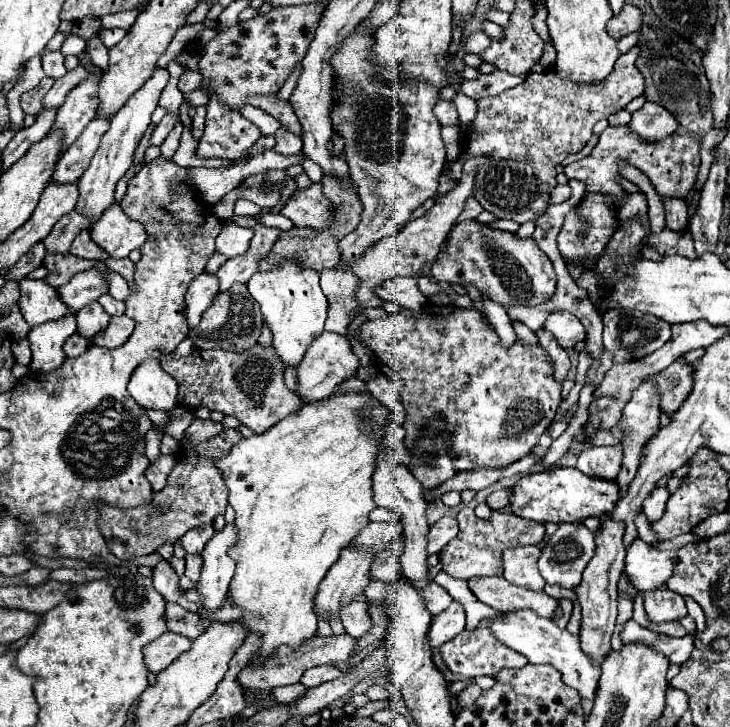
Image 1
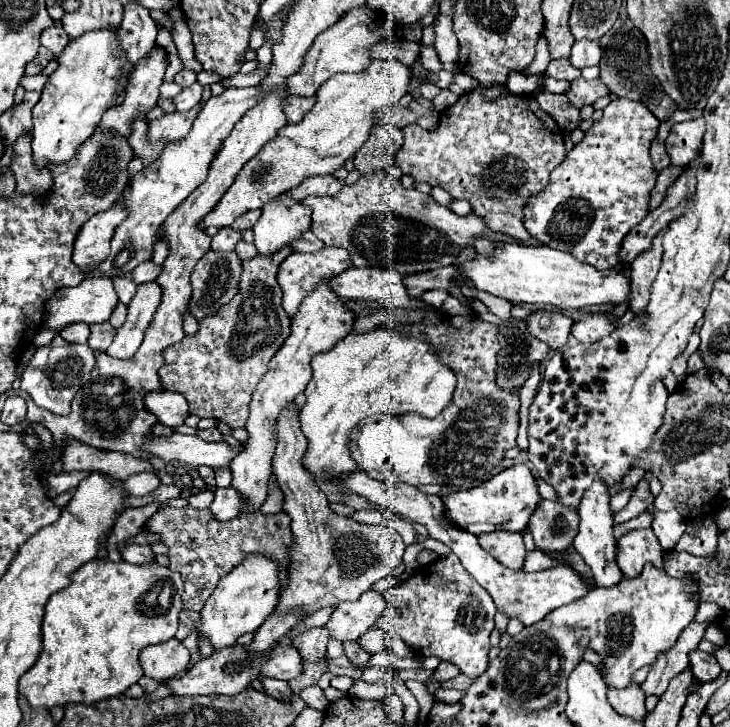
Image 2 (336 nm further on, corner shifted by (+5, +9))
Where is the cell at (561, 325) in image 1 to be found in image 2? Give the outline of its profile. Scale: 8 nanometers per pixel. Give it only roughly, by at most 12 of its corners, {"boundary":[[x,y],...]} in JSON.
{"boundary":[[605,316],[575,322],[571,334],[583,344],[615,330]]}

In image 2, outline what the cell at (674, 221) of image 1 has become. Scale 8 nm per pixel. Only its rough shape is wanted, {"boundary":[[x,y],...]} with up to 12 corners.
{"boundary":[[659,140],[651,144],[651,160],[657,172],[669,166],[665,144]]}

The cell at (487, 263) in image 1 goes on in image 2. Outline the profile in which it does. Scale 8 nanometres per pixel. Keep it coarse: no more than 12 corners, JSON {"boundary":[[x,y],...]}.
{"boundary":[[533,312],[527,322],[529,334],[563,348],[573,326],[559,312]]}

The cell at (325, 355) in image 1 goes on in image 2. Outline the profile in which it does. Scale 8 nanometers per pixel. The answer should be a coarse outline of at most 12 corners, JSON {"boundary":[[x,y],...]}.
{"boundary":[[297,404],[273,472],[293,568],[277,610],[357,600],[403,562],[387,526],[335,514],[301,466]]}

